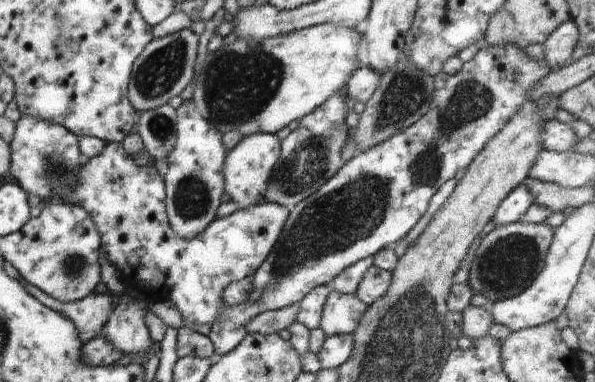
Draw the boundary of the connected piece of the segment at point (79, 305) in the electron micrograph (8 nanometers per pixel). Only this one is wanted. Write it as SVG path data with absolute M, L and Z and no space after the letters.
M16 276L16 280L23 286L23 289L26 289L43 305L70 318L77 326L79 337L81 337L83 344L90 339L103 335L105 324L114 310L114 295L111 292L94 293L89 297L84 297L82 300L74 302L60 302L54 297L43 293L40 289L35 288L26 279Z

